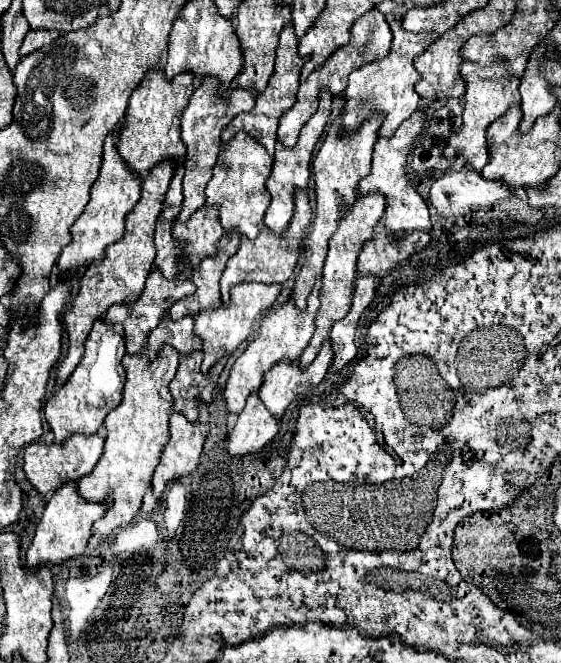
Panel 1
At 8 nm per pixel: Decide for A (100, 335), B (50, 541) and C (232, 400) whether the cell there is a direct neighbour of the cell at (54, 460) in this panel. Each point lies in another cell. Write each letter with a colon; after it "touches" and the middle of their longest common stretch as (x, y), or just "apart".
A: touches (73, 434)
B: touches (66, 483)
C: apart

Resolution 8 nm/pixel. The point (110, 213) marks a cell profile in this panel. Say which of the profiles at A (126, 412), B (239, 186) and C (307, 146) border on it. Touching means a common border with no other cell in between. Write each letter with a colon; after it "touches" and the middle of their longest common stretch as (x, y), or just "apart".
A: apart
B: apart
C: apart

